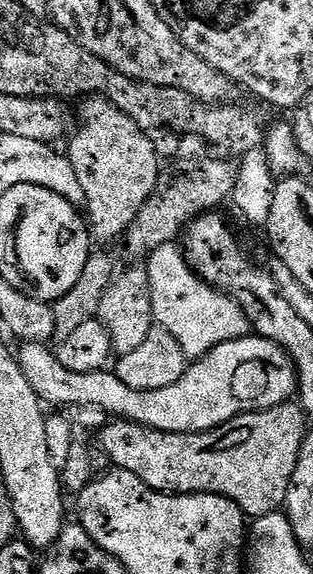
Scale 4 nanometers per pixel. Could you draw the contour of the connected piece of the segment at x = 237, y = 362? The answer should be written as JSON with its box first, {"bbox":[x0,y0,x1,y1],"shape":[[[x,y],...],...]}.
{"bbox":[18,336,297,434],"shape":[[[258,336],[214,346],[202,358],[192,361],[181,380],[167,390],[134,390],[119,379],[118,373],[110,374],[107,368],[73,372],[61,364],[50,345],[41,342],[25,342],[18,348],[19,366],[44,403],[70,408],[95,406],[116,419],[139,422],[165,432],[200,434],[215,430],[242,414],[281,406],[297,394],[296,367],[290,354],[276,342]]]}

